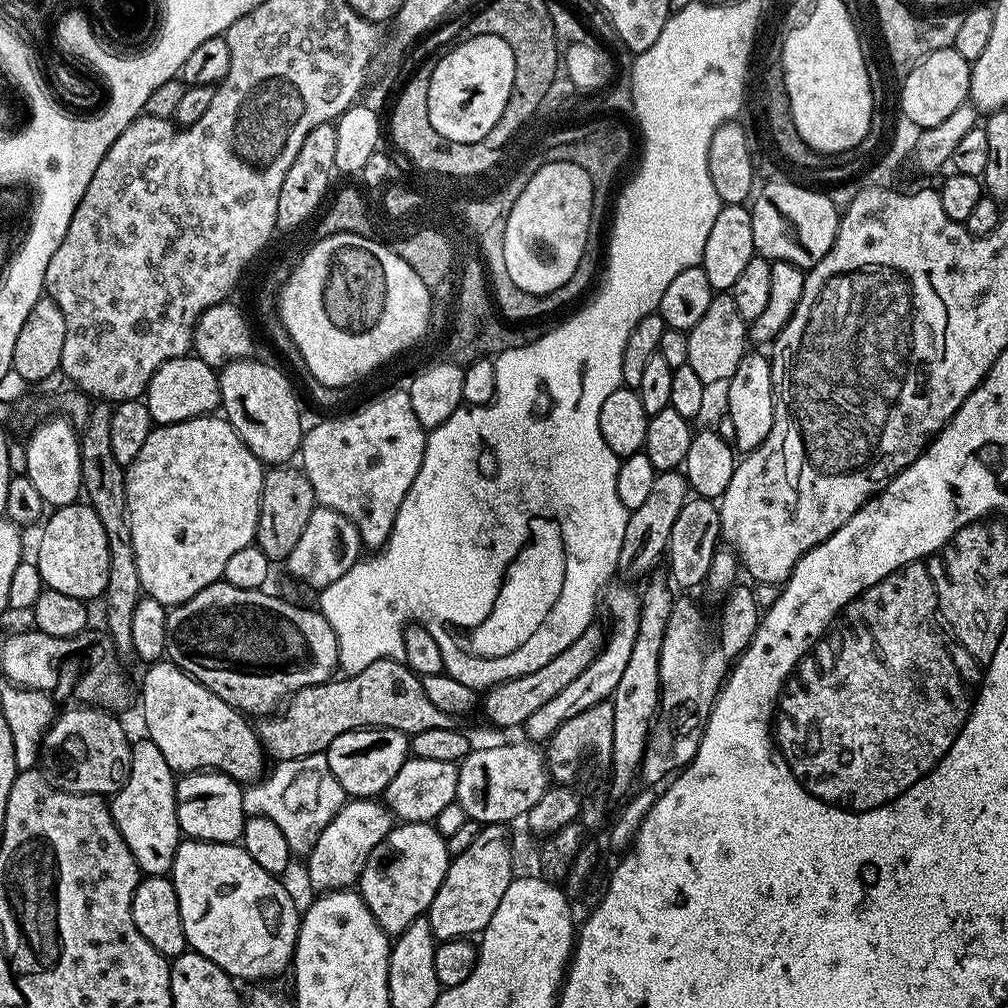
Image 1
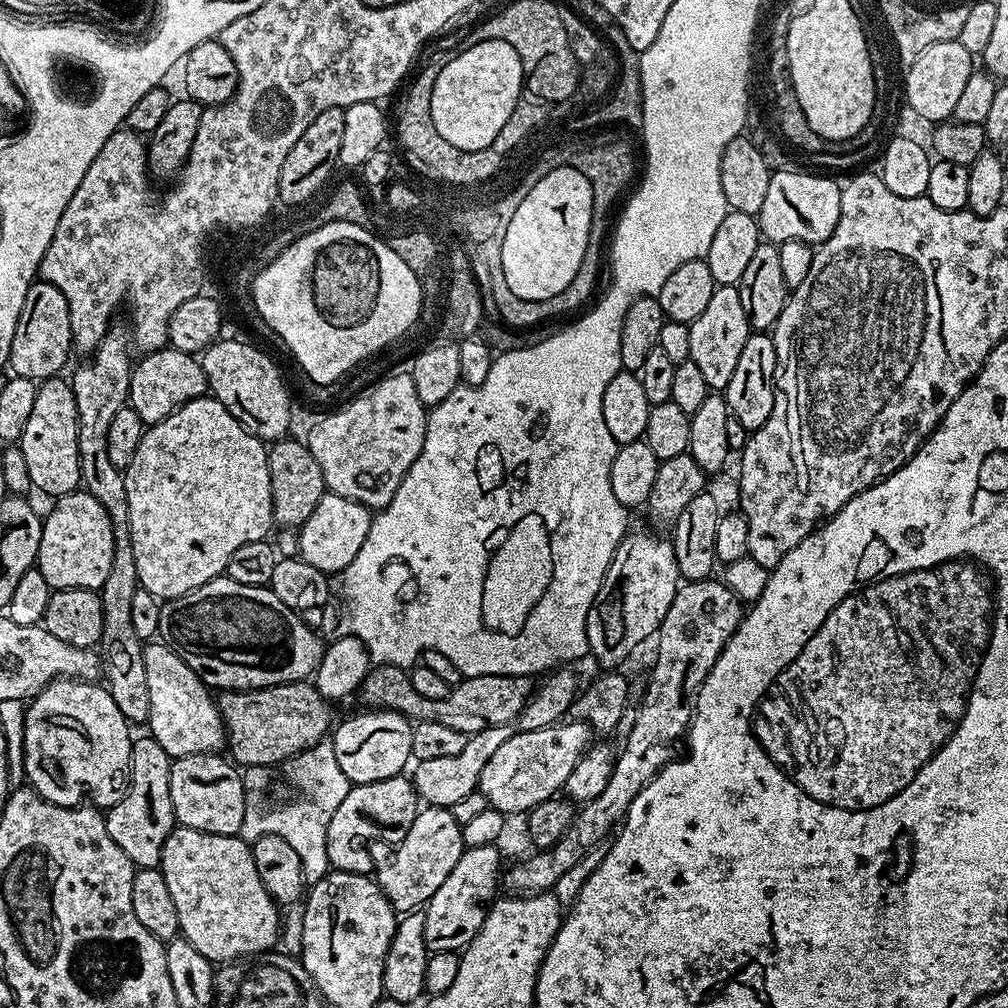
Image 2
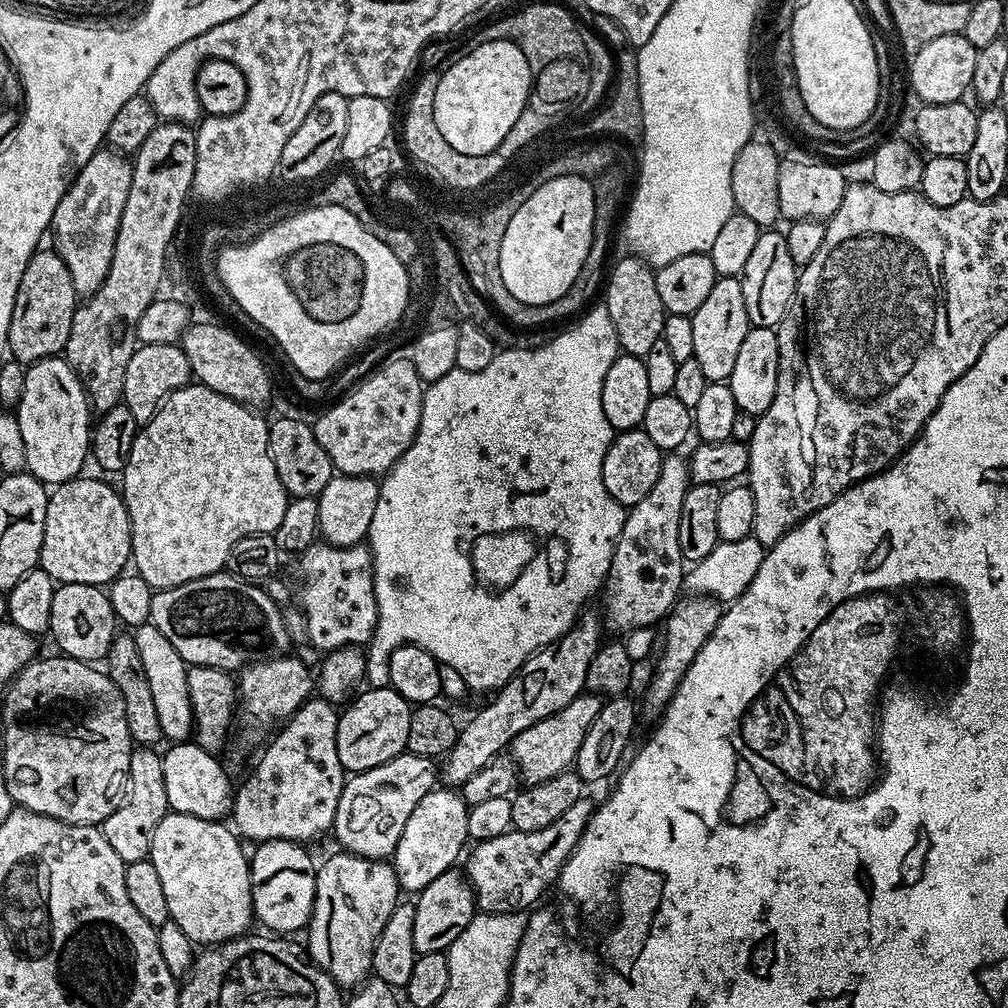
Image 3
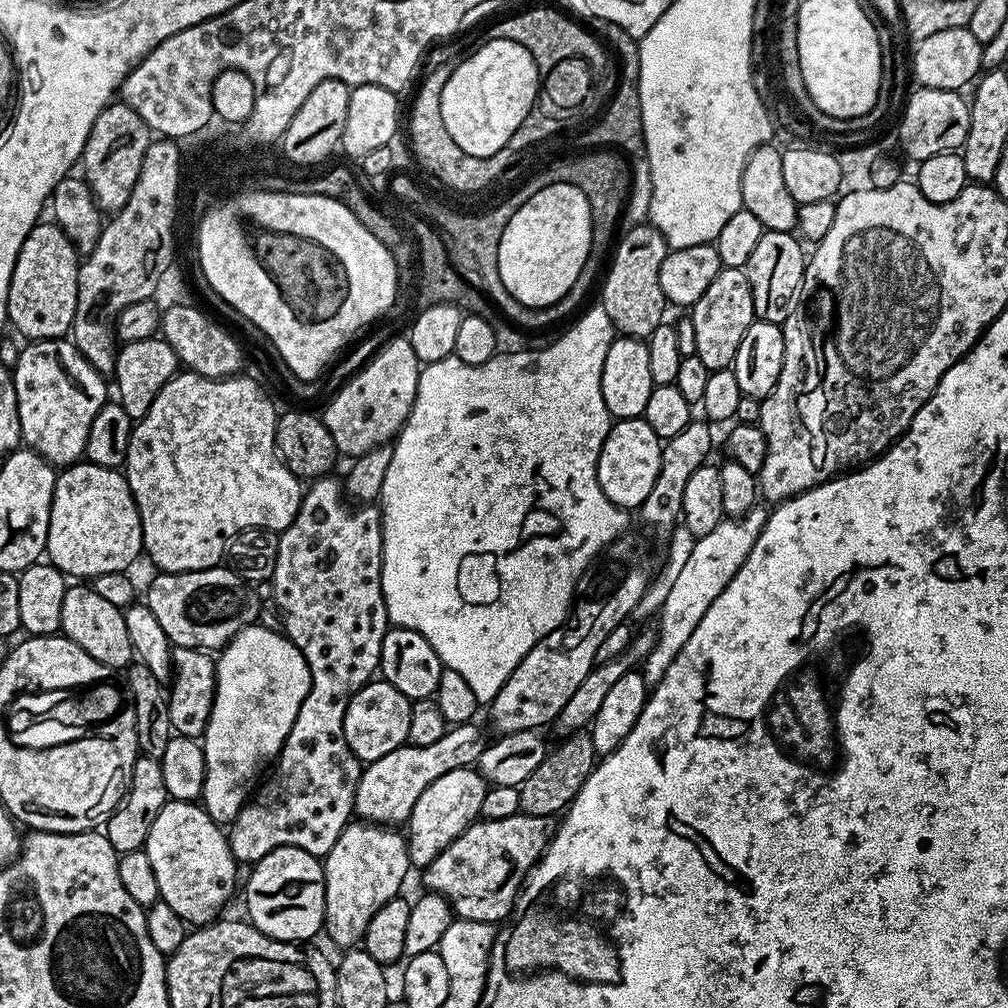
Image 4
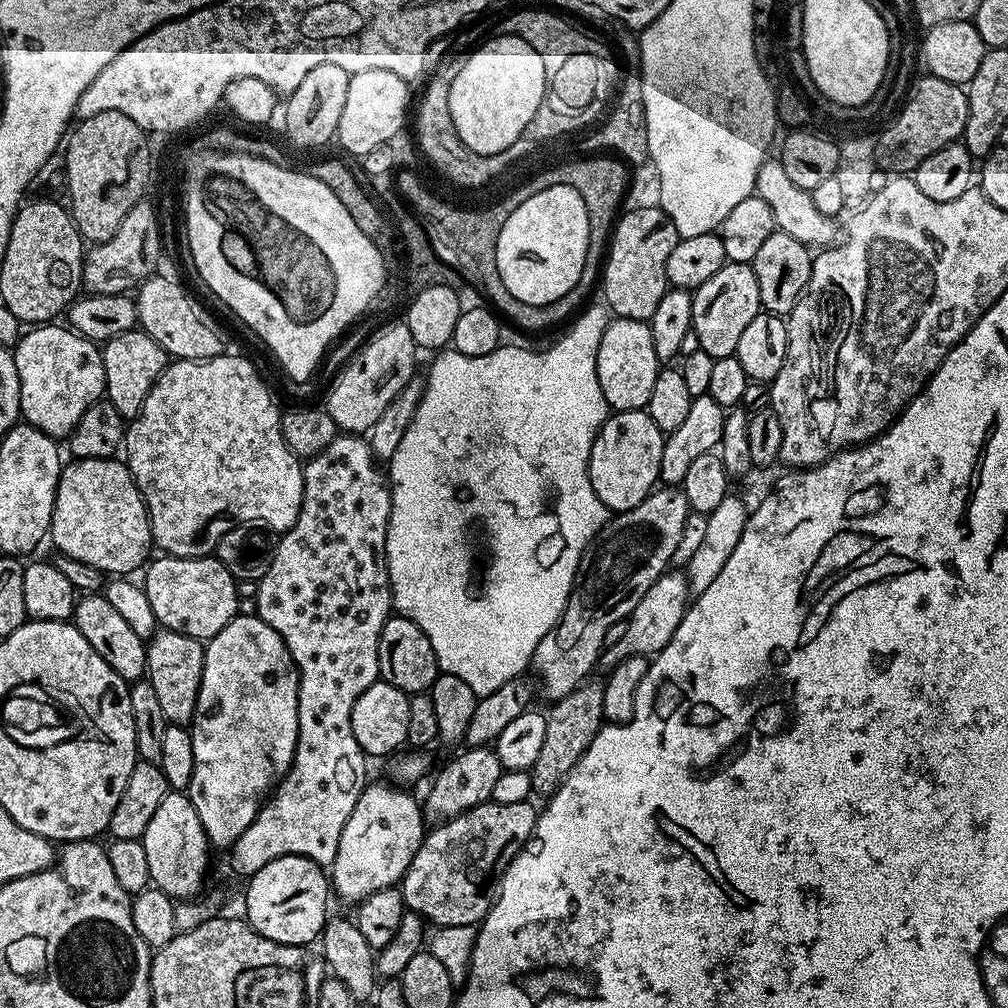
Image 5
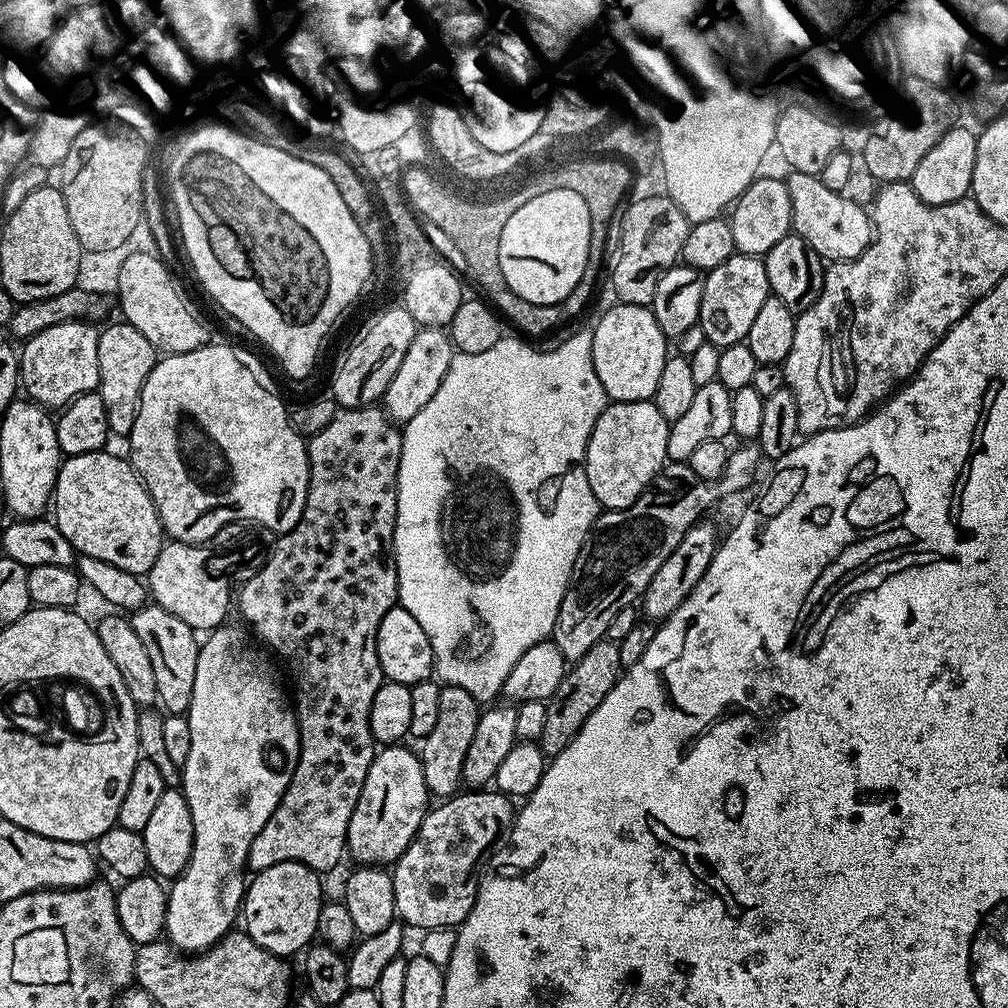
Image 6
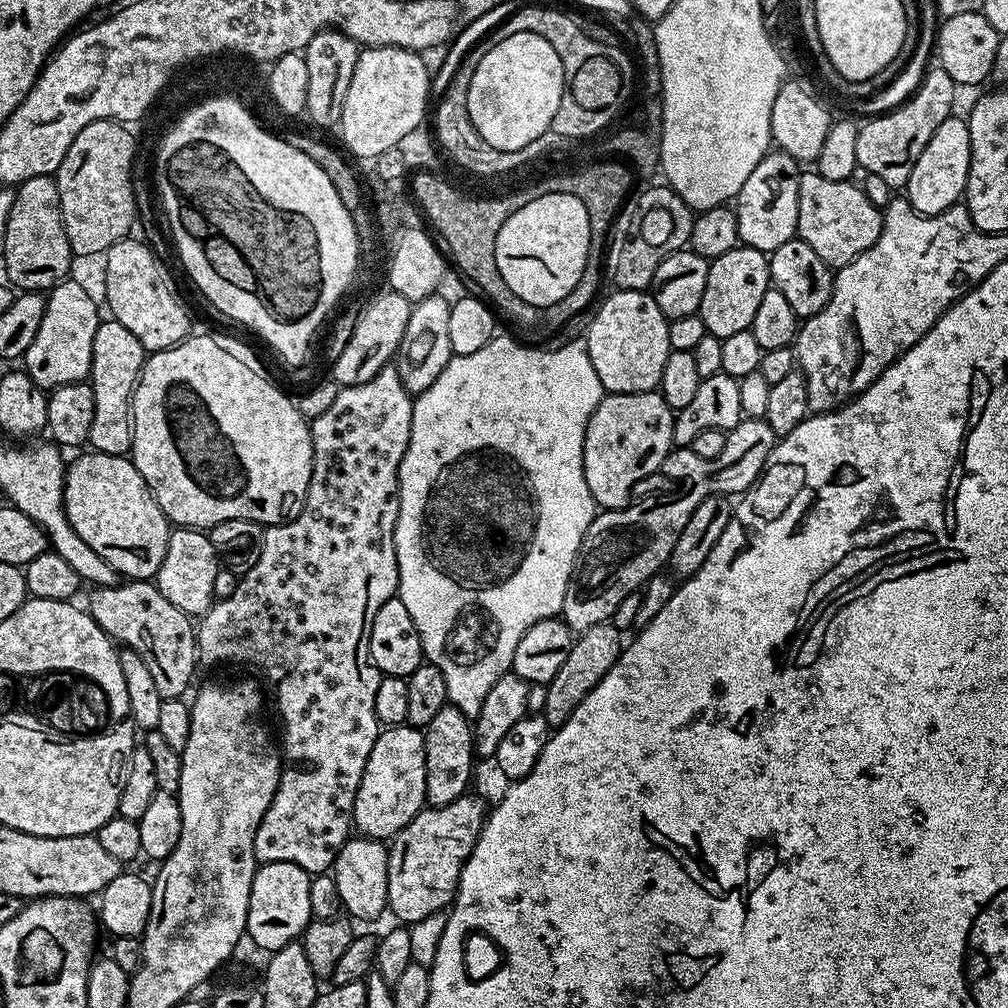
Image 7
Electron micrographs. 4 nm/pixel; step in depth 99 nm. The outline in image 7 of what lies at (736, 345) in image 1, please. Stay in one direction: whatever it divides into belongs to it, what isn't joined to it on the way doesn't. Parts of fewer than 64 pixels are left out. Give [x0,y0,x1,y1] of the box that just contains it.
[698,246,769,340]

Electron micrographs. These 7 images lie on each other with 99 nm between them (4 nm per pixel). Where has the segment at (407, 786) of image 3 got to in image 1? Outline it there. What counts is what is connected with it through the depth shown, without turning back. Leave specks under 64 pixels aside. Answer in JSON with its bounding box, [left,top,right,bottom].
[306,798,394,893]

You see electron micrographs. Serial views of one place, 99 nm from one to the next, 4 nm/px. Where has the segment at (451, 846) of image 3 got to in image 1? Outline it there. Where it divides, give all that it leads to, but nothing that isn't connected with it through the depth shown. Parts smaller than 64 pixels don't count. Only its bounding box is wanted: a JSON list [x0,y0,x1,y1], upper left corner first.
[358,823,449,934]

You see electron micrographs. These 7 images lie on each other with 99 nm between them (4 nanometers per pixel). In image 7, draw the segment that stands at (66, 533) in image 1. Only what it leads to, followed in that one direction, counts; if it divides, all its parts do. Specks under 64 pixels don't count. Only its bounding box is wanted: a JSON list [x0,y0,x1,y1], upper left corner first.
[64,450,170,581]

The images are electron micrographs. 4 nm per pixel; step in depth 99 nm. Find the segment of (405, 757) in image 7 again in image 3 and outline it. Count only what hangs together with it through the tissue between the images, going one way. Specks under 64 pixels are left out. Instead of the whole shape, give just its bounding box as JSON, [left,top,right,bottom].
[306,850,402,990]

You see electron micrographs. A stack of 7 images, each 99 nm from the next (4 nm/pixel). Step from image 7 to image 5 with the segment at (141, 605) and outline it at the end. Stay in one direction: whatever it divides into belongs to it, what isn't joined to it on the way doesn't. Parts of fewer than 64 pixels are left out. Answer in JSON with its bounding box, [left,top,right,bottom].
[146,628,205,725]

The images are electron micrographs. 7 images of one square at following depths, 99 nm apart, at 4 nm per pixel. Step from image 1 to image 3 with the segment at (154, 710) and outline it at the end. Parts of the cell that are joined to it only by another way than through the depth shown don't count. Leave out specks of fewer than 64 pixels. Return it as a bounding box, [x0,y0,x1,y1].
[134,622,193,742]

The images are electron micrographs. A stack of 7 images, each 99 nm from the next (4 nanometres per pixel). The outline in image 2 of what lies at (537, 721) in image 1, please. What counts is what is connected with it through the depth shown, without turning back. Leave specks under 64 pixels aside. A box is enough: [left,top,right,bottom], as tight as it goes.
[586,532,681,669]

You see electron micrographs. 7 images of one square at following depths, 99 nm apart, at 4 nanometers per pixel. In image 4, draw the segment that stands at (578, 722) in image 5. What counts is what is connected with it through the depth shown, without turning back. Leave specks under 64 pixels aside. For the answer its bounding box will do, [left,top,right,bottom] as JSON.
[520,730,598,816]

